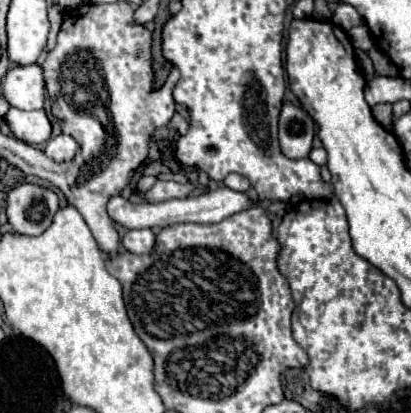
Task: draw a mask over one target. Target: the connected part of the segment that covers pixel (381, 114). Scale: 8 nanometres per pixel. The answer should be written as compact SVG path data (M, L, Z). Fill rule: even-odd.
M381 103L381 105L375 105L371 107L373 111L373 117L383 125L383 127L389 127L391 129L391 123L393 123L393 115L391 115L391 103Z

